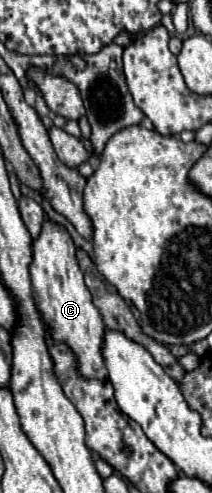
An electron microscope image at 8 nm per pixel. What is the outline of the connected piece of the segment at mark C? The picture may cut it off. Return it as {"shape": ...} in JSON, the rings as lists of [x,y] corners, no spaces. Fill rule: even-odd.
{"shape":[[[44,221],[40,235],[32,241],[32,263],[30,263],[30,277],[32,277],[32,291],[42,309],[44,319],[50,325],[52,339],[64,341],[78,357],[78,367],[84,377],[106,379],[106,363],[102,357],[102,341],[104,341],[104,323],[98,309],[92,303],[90,291],[84,285],[84,275],[78,265],[76,245],[66,231],[66,227]]]}

